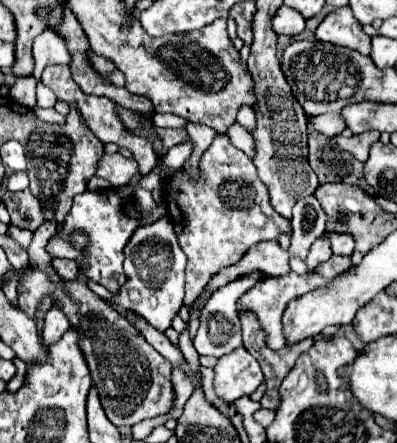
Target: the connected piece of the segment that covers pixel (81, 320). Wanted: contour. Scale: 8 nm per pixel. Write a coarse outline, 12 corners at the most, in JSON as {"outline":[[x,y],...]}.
{"outline":[[29,267],[19,307],[53,293],[89,337],[89,369],[115,427],[165,415],[173,365],[87,285]]}

